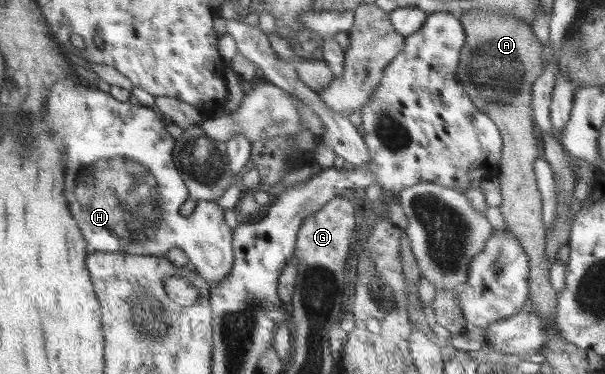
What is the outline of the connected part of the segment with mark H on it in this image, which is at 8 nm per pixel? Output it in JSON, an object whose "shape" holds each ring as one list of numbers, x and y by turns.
{"shape":[[58,80,48,88,46,112,41,115,41,121,45,121,50,131,50,137,58,139,66,147,66,171,64,171,64,195,68,201,68,209,78,225,78,231,87,241,87,253,93,252,120,252,122,254,142,255,142,256,165,256,165,254,174,247,180,247,187,259,196,266,197,274,205,279,209,285,216,285,222,279,230,275,234,266,234,251,232,250,232,232,226,221,221,207,214,202,194,199,190,197,188,189,182,180,180,170,174,165,173,146,174,139,164,128,163,115,155,108,146,106,137,106,131,102,121,102,114,99,110,94,92,87,78,84,72,80]]}

